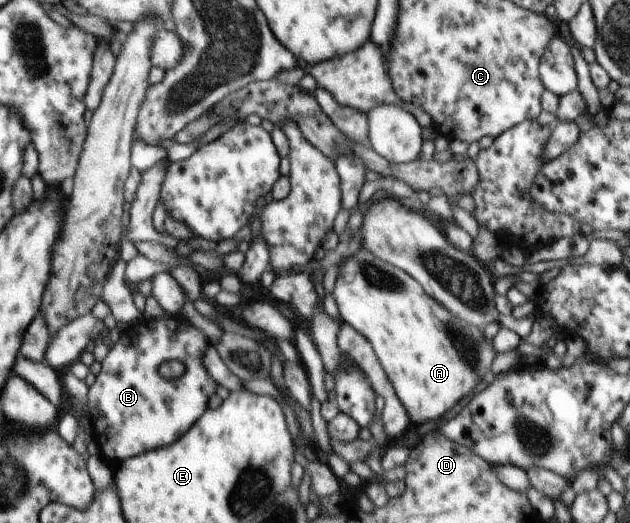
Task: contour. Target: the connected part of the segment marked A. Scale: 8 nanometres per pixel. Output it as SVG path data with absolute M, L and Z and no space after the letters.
M360 247L354 255L338 265L338 279L332 294L342 321L372 343L389 383L406 409L411 429L427 421L440 419L464 397L472 394L480 382L491 380L492 363L497 356L493 339L486 339L482 328L454 317L448 309L434 301L416 279L412 279L402 269L374 257L370 251Z

